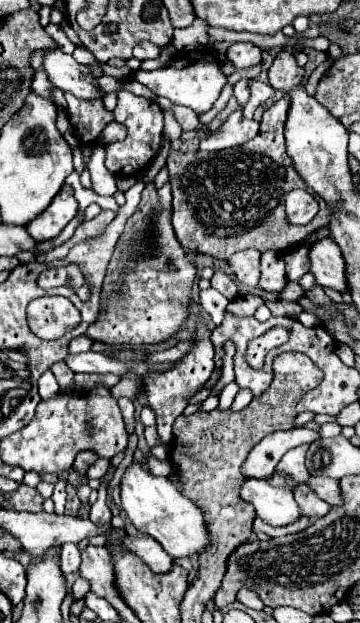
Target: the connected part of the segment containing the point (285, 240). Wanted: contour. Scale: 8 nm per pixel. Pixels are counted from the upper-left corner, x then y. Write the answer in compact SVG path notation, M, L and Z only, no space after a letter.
M283 96L263 112L259 136L243 148L237 148L233 156L229 156L229 150L209 154L201 154L201 150L185 154L169 152L165 166L173 190L173 228L183 248L221 260L227 260L235 250L245 248L255 248L261 254L267 250L285 254L303 244L311 232L329 224L331 210L321 198L323 210L319 210L307 226L291 226L285 220L287 192L307 188L285 152L283 130L287 110L289 98Z

